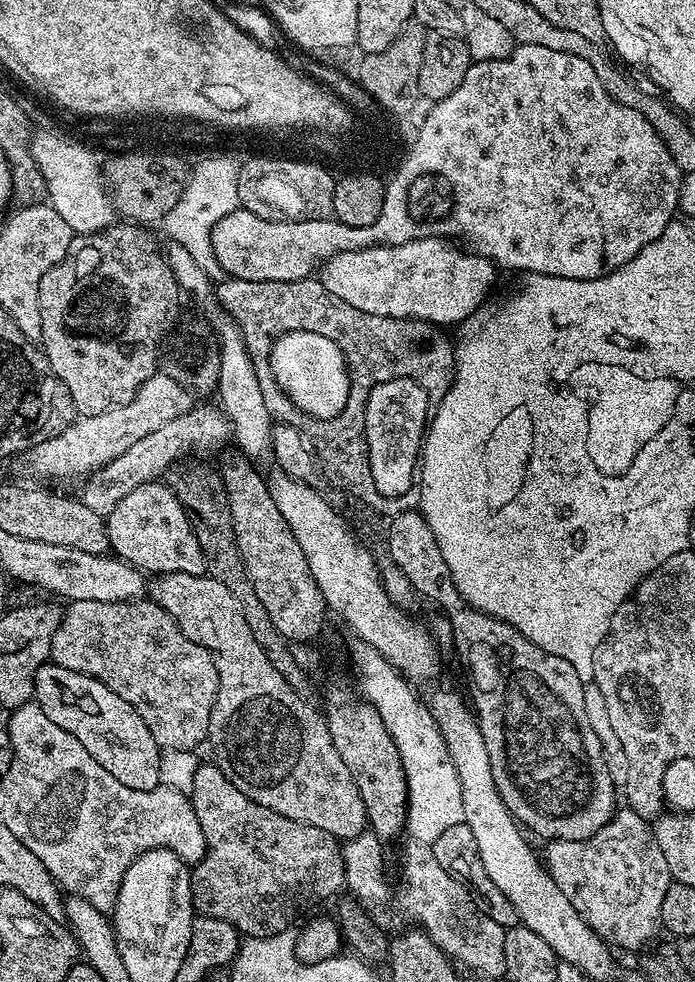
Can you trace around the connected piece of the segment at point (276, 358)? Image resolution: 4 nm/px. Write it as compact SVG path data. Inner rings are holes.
M288 332L285 336L278 337L276 343L272 345L269 362L278 386L293 400L294 405L300 407L306 414L316 419L330 419L347 406L349 388L347 362L344 361L342 350L334 342L330 342L330 338L322 338L322 334L309 332Z

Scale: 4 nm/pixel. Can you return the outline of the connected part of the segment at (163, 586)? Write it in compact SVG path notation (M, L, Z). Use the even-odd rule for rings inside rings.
M166 572L157 575L155 580L156 596L154 596L154 602L162 610L166 610L170 614L170 618L174 618L174 622L178 622L182 634L186 634L186 638L190 638L190 642L198 642L214 658L214 666L218 670L218 694L210 718L208 735L210 744L216 747L215 763L220 765L221 770L226 774L226 778L230 778L230 782L234 782L234 786L238 786L238 790L242 790L242 794L246 794L246 798L282 814L294 822L306 822L310 826L318 826L318 830L326 830L326 834L336 837L341 842L347 842L365 835L366 829L369 827L368 811L362 802L362 794L358 790L350 770L346 770L346 762L342 762L342 754L338 754L338 750L330 738L327 719L321 713L319 716L304 701L307 699L301 693L294 691L290 682L286 682L286 678L282 678L282 674L278 674L278 670L274 668L274 662L270 662L270 658L266 658L266 650L262 650L262 646L258 646L258 638L254 638L254 633L250 631L250 625L246 622L246 614L242 614L242 606L238 606L238 598L234 598L234 594L230 594L230 590L226 590L226 586L222 586L222 582L218 582L214 577L207 574L195 576L194 574Z

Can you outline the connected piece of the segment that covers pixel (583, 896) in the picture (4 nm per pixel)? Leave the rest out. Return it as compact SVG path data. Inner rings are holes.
M620 810L590 838L554 840L547 845L546 868L559 890L613 949L643 949L657 939L656 931L661 931L662 898L666 898L666 890L674 882L670 866L674 866L676 846L672 834L674 822L667 818L660 822L655 840L651 830L640 824L634 813Z

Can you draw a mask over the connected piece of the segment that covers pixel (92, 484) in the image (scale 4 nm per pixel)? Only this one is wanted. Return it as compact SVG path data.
M194 406L190 411L182 413L174 422L166 422L162 430L154 430L154 434L146 434L142 442L134 442L126 454L118 454L106 466L102 466L97 472L83 481L84 493L82 499L90 510L94 510L98 515L107 517L108 513L134 490L143 484L151 484L159 481L160 476L175 460L180 460L183 456L188 456L191 452L216 452L230 440L230 425L228 417L224 415L219 407L200 408Z

